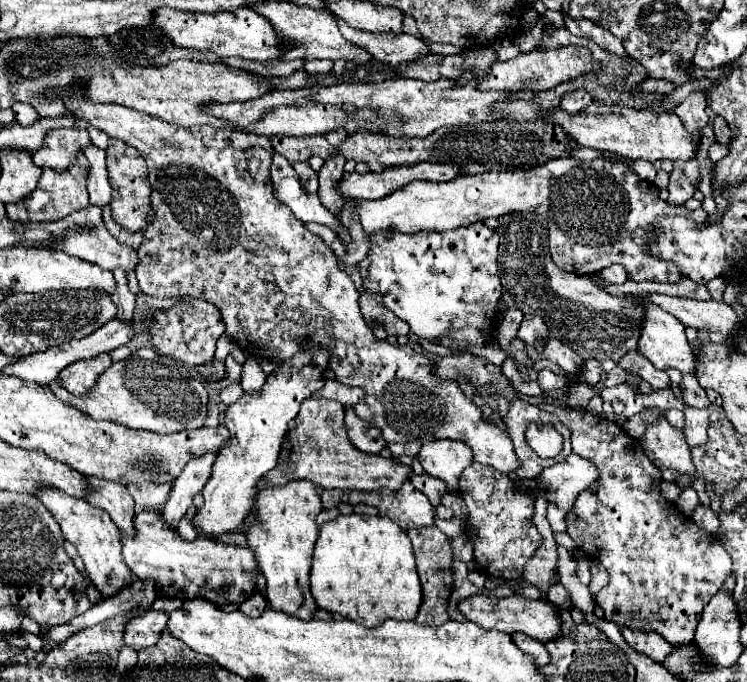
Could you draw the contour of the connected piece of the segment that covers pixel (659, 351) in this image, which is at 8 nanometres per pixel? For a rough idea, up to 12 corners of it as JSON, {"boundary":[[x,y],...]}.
{"boundary":[[645,306],[637,348],[657,370],[695,374],[685,326]]}

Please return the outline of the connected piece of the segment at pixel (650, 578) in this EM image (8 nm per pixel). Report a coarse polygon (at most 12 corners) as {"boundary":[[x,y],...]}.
{"boundary":[[587,410],[573,452],[601,478],[567,534],[609,572],[617,626],[689,644],[731,574],[661,496],[661,470]]}

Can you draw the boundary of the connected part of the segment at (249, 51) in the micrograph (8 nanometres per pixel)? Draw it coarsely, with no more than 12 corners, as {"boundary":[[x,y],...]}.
{"boundary":[[171,8],[155,24],[179,48],[221,58],[275,60],[283,42],[251,8],[191,14]]}

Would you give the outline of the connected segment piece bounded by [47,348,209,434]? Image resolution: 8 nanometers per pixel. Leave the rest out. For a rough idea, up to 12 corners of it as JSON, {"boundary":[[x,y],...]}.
{"boundary":[[135,350],[89,396],[47,384],[95,420],[171,434],[205,424],[197,366]]}

